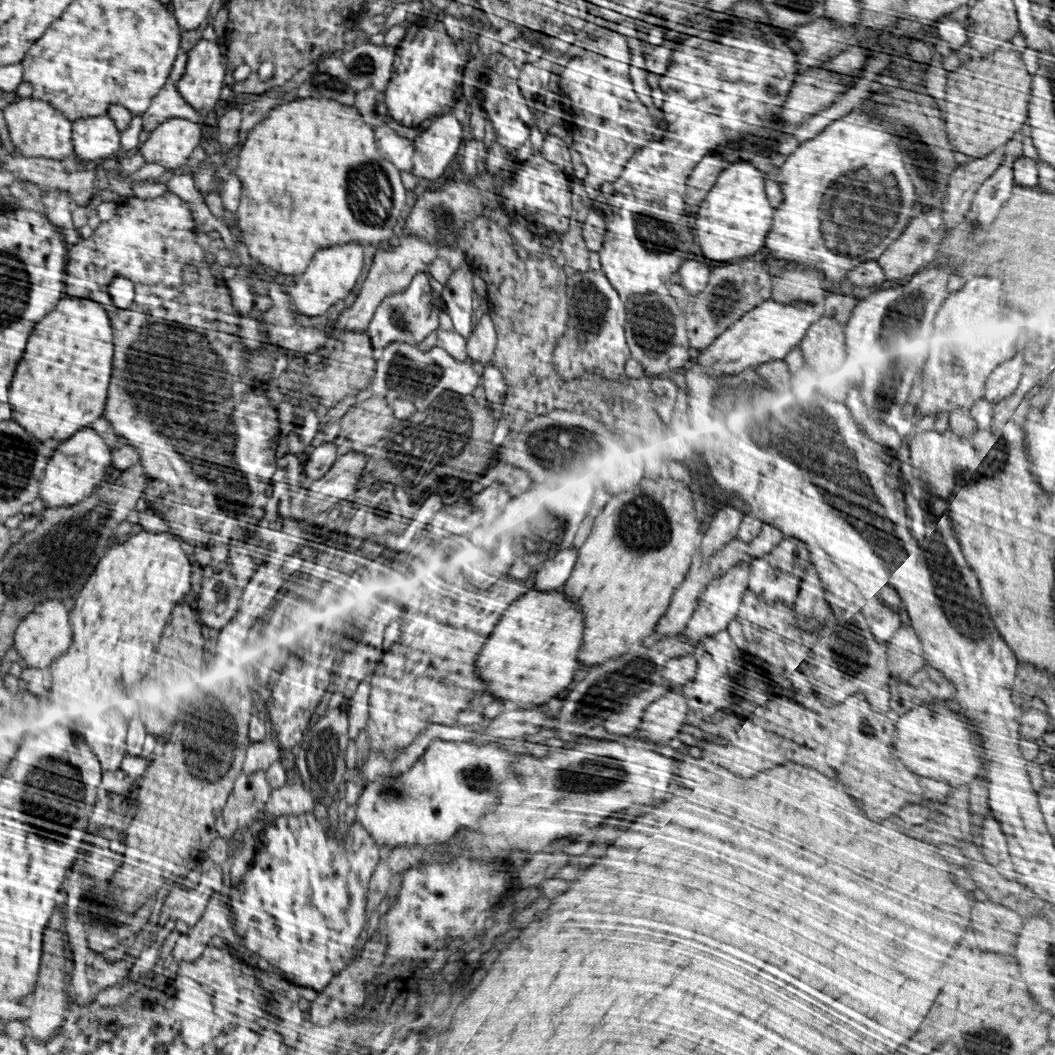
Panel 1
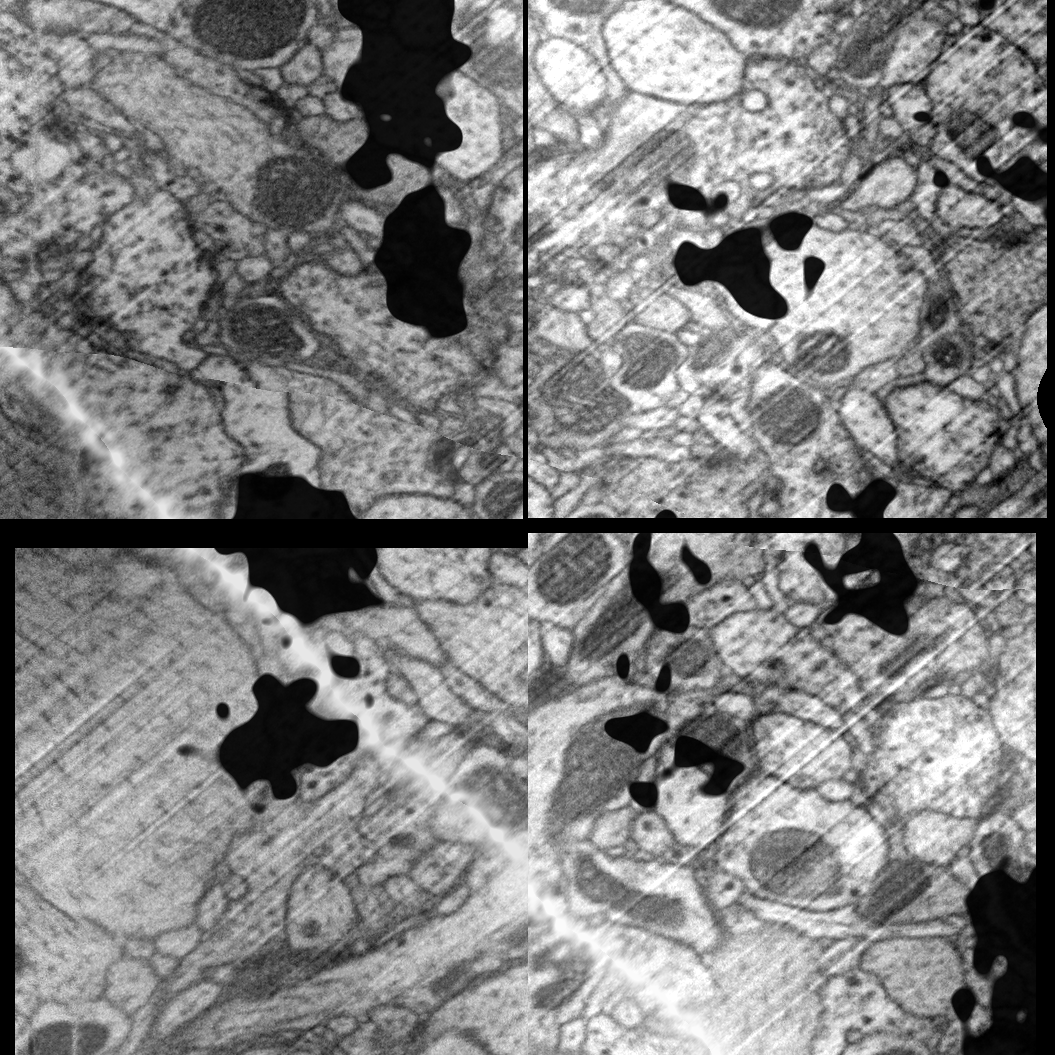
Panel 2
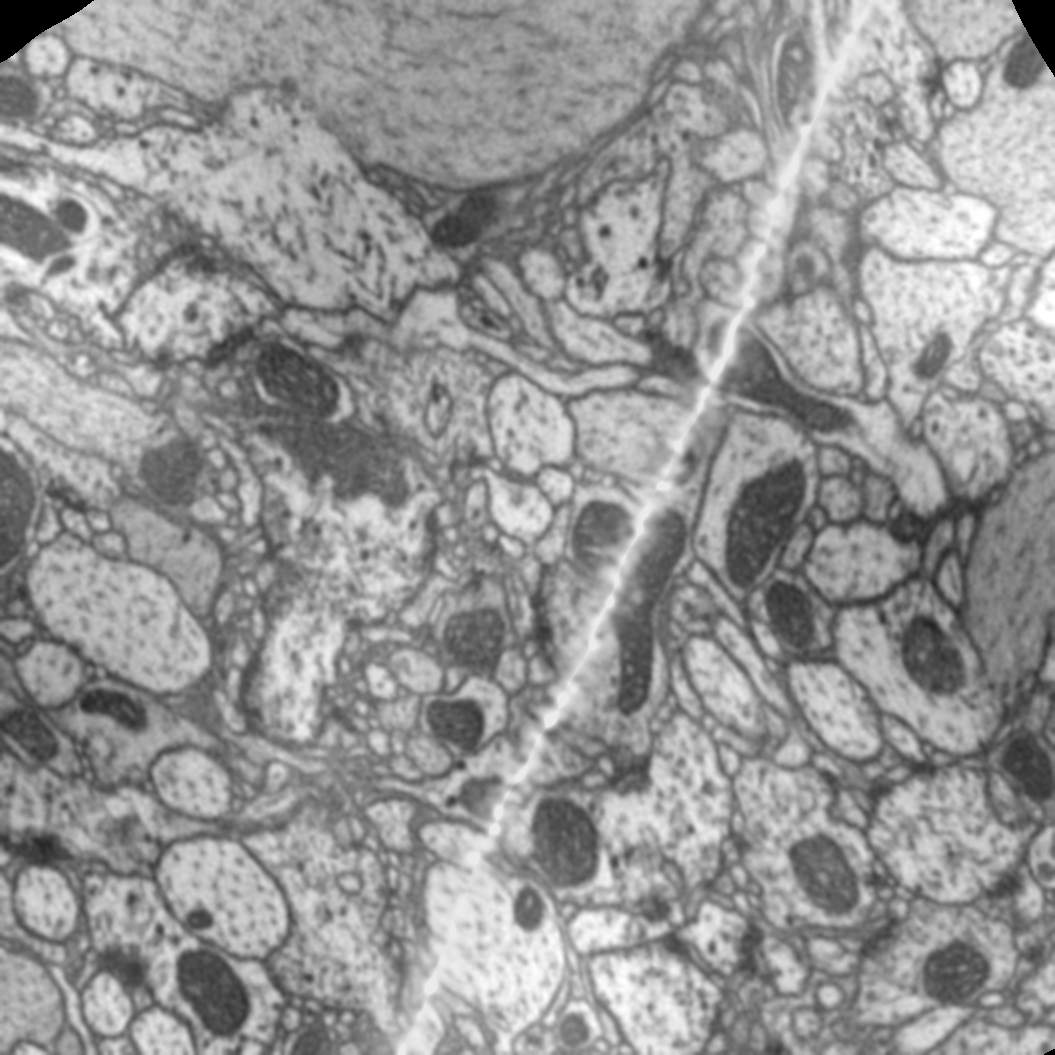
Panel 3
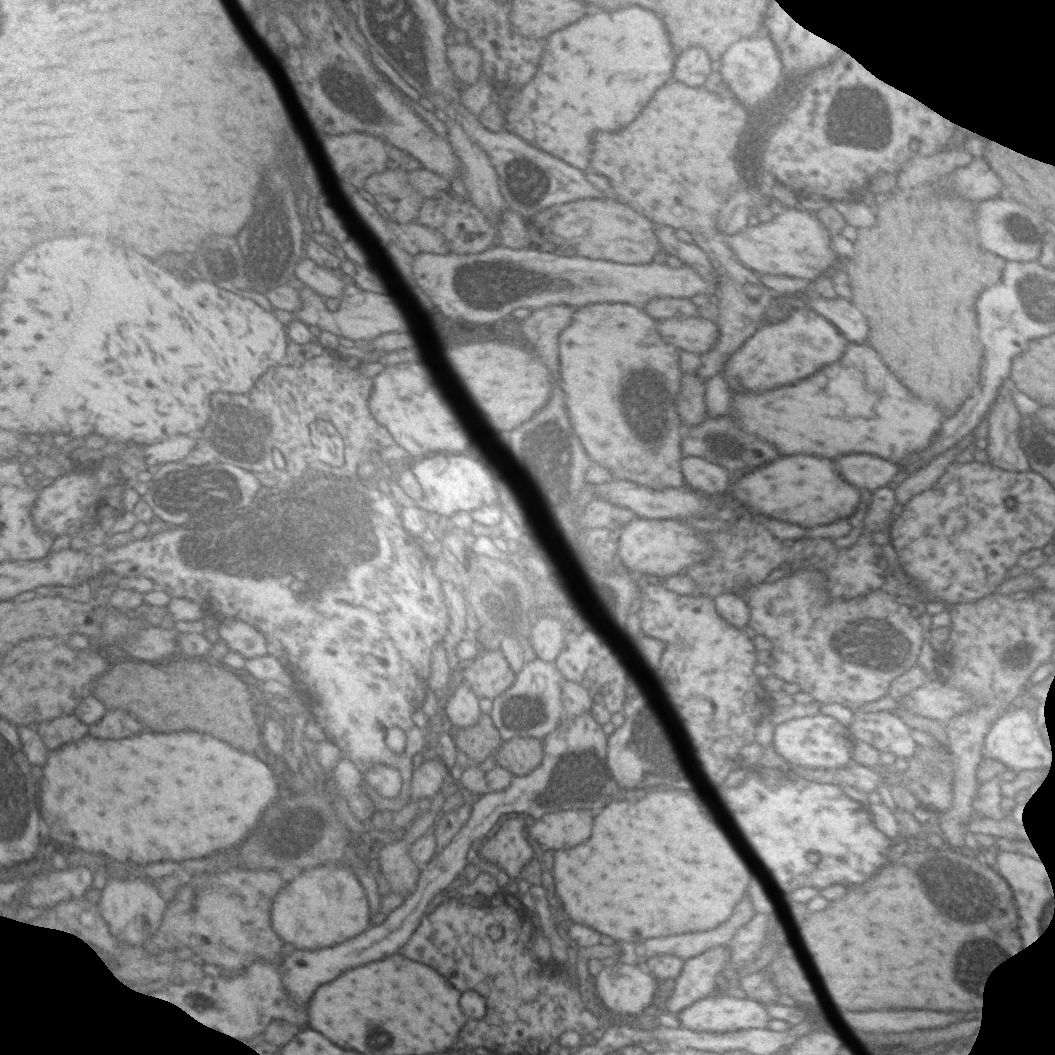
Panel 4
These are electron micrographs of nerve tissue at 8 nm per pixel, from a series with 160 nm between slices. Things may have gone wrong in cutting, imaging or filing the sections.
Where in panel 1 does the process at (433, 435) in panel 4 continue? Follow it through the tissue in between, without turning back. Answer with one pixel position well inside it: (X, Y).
(529, 655)

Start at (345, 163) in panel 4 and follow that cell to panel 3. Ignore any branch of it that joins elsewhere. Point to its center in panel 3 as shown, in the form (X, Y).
(741, 154)

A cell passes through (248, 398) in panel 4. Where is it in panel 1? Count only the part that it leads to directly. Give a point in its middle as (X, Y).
(423, 675)

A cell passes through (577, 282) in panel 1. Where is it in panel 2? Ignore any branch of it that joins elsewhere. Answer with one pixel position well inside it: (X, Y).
(706, 609)

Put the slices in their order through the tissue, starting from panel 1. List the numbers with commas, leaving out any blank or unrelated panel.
1, 2, 3, 4

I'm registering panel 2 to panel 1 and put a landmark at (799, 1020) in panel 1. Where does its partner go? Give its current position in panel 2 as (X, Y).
(20, 767)

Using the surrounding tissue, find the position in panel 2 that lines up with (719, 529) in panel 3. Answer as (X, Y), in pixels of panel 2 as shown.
(604, 701)

